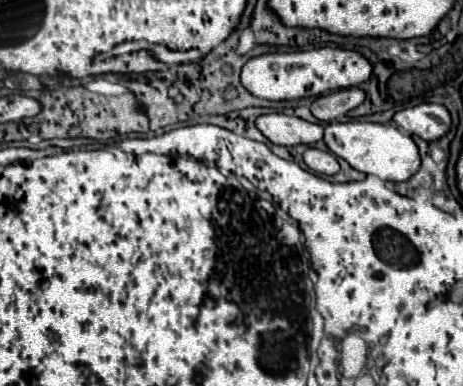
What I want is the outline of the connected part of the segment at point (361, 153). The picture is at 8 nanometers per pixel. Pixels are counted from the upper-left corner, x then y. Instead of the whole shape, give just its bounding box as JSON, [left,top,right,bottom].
[323,122,421,182]

